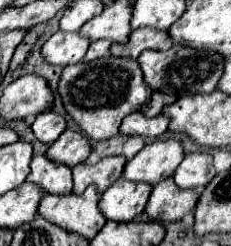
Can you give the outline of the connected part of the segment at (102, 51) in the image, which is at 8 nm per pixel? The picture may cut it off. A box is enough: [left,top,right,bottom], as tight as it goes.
[84,39,112,61]

